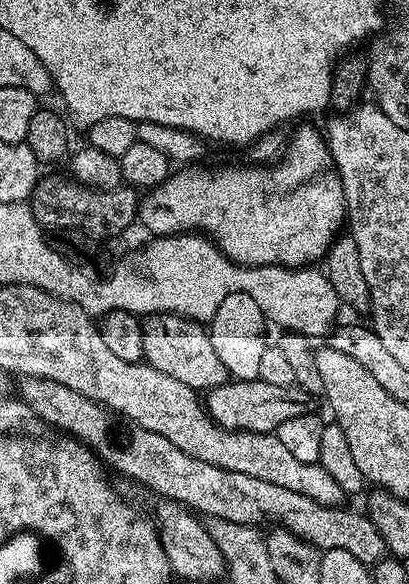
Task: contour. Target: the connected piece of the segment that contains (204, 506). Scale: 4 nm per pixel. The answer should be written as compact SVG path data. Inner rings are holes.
M27 377L20 383L20 400L35 417L63 429L67 432L64 434L92 450L110 470L113 468L115 472L138 481L143 488L158 493L158 498L178 501L205 519L213 517L256 527L286 529L316 549L347 551L355 555L359 563L370 567L386 556L383 535L379 535L375 523L371 523L364 512L315 503L315 499L307 499L307 495L299 495L299 491L290 491L287 487L275 487L275 483L267 483L267 479L255 479L255 475L243 475L239 471L227 471L203 463L203 459L179 451L171 439L163 439L163 435L155 435L155 431L147 431L138 425L121 430L117 426L118 418L104 405L63 387L63 383L39 377Z

